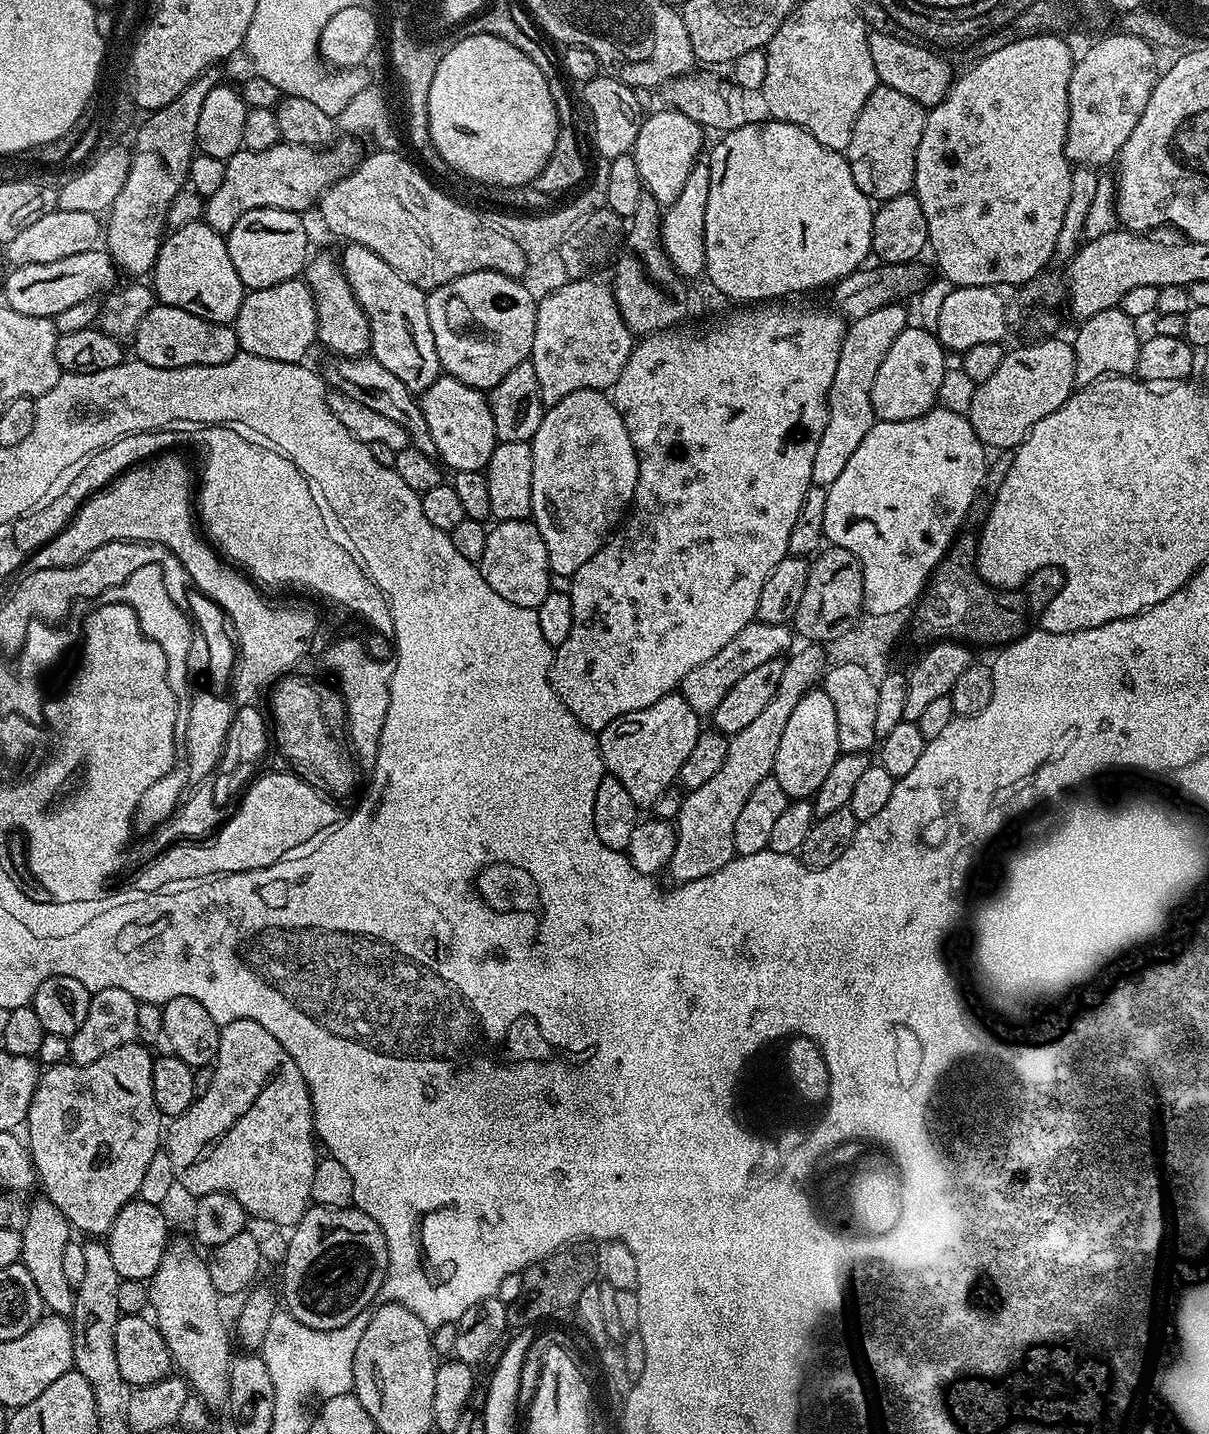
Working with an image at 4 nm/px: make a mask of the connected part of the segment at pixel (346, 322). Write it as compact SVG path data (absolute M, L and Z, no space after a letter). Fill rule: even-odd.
M316 256L309 259L303 273L308 289L312 291L314 306L316 307L316 338L322 345L325 344L330 351L336 352L337 357L363 357L371 353L372 343L370 342L370 324L362 306L358 306L358 298L350 290L350 282L344 277L344 270L340 267L339 259L333 256Z

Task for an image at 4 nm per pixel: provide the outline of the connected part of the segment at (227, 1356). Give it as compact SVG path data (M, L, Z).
M173 1239L169 1243L158 1262L158 1270L154 1270L151 1280L147 1281L148 1303L156 1329L162 1334L170 1350L172 1363L187 1380L189 1389L202 1397L210 1410L223 1409L228 1403L230 1394L230 1366L234 1355L234 1344L230 1339L229 1325L228 1328L224 1325L224 1316L220 1313L222 1297L218 1290L214 1290L214 1282L210 1282L208 1261L195 1251L200 1253L189 1239L187 1241Z

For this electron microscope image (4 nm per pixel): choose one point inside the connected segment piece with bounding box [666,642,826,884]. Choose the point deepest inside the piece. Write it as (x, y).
(704, 827)

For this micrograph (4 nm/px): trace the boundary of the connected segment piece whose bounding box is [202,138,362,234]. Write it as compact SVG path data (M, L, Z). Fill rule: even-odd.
M342 138L337 139L331 146L320 148L308 148L304 144L286 144L279 143L270 146L270 150L254 150L253 152L241 150L236 152L226 161L226 175L222 186L210 197L207 197L202 213L204 223L211 226L214 231L226 234L234 226L234 222L238 222L238 218L242 218L242 214L246 214L250 210L258 210L259 208L277 208L278 210L290 210L301 214L307 213L307 208L319 201L320 195L332 184L337 184L343 176L349 176L356 165L362 159L362 151L360 152L359 139Z

